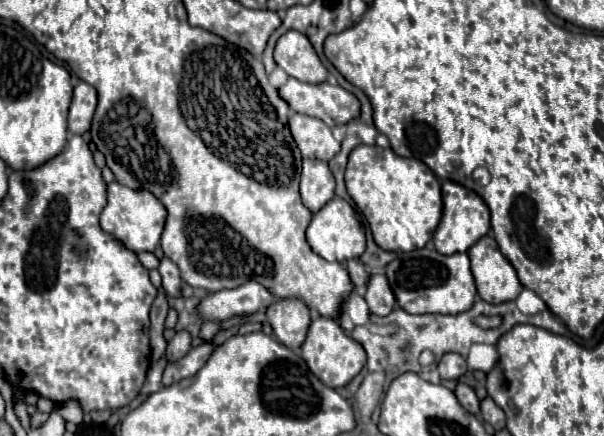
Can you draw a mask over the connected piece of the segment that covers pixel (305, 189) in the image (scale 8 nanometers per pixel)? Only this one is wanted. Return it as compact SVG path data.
M304 160L302 178L300 178L300 194L304 206L314 214L328 200L334 198L334 176L326 162L322 160Z

